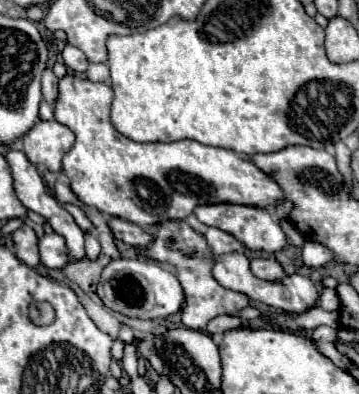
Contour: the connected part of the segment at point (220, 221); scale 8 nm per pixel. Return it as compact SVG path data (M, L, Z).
M203 204L199 208L195 208L195 216L199 222L207 224L207 226L215 226L221 228L229 234L233 234L237 240L241 240L245 246L253 248L253 250L267 250L267 252L279 252L285 244L287 238L283 234L283 230L279 228L279 222L273 220L271 212L267 212L267 208L251 208L245 204Z

